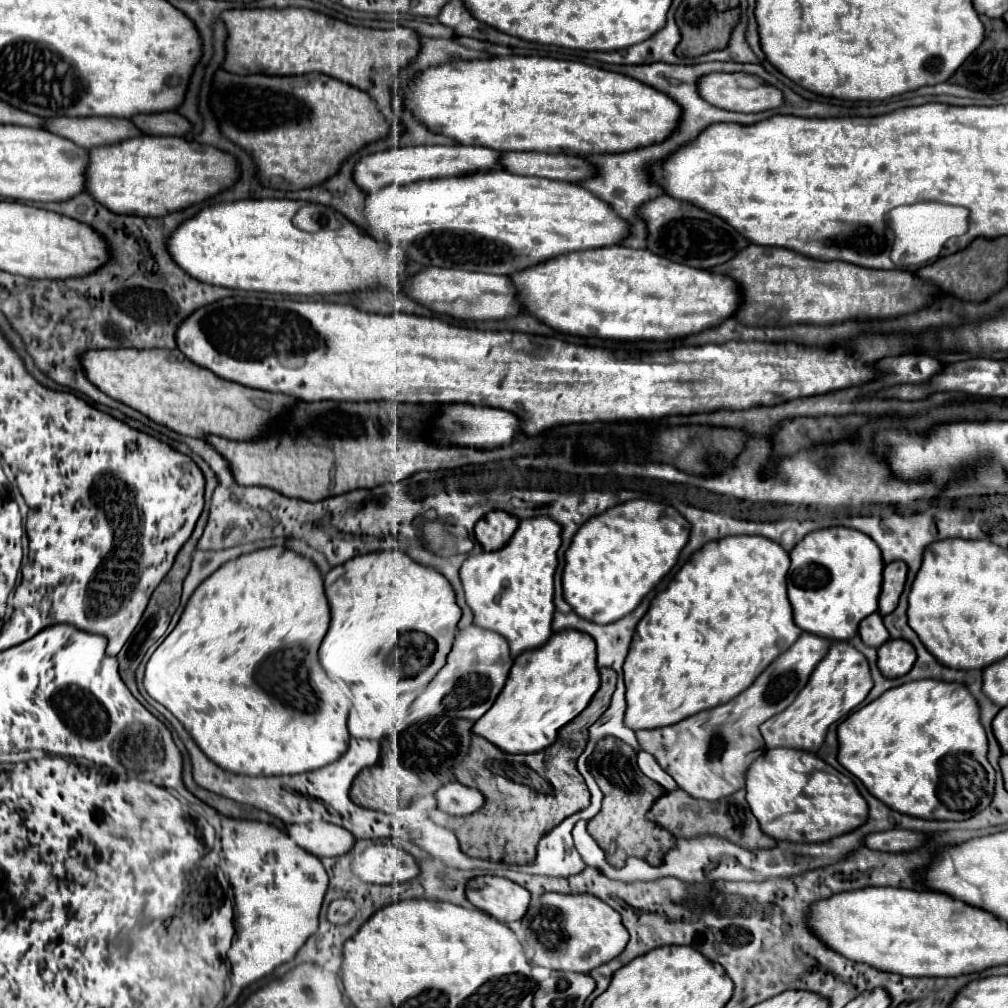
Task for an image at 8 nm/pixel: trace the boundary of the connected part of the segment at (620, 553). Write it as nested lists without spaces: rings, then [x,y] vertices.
[[[626,501],[592,517],[580,527],[566,551],[564,599],[588,621],[610,623],[622,619],[676,565],[688,535],[690,523],[670,505],[656,501]]]

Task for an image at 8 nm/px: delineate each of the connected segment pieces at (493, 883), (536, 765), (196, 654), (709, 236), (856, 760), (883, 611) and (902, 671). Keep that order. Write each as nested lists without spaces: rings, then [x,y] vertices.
[[[494,875],[472,879],[466,895],[474,907],[504,923],[520,921],[530,905],[530,893],[524,887]]]
[[[602,667],[600,669],[600,691],[592,697],[592,703],[576,717],[572,723],[566,723],[558,731],[558,739],[554,745],[546,747],[544,751],[530,755],[528,767],[534,769],[540,777],[546,777],[546,781],[552,785],[550,795],[540,795],[530,787],[516,785],[512,781],[506,781],[506,777],[494,775],[484,767],[484,755],[470,751],[468,757],[464,757],[456,767],[454,767],[454,777],[460,783],[468,783],[470,787],[480,787],[486,795],[484,807],[476,815],[466,815],[466,817],[450,817],[444,815],[442,811],[430,811],[430,819],[446,829],[450,829],[458,841],[460,849],[468,857],[478,857],[478,859],[488,859],[488,861],[502,861],[502,863],[516,863],[516,865],[530,865],[536,859],[536,845],[546,835],[552,831],[558,823],[562,823],[566,817],[572,813],[578,813],[588,807],[590,803],[590,793],[588,787],[582,779],[582,775],[576,769],[576,759],[584,751],[588,743],[588,727],[598,721],[598,717],[608,709],[610,697],[616,687],[616,671]]]
[[[266,547],[258,549],[246,555],[240,555],[238,559],[232,559],[230,563],[224,563],[224,567],[218,567],[210,579],[204,579],[200,587],[192,593],[192,599],[188,599],[184,613],[174,627],[174,631],[162,641],[162,645],[152,653],[152,657],[146,663],[146,675],[144,675],[144,687],[146,691],[162,705],[166,705],[186,727],[186,731],[196,739],[200,749],[214,761],[220,763],[224,769],[232,773],[244,773],[244,775],[296,775],[312,769],[320,769],[324,765],[334,763],[340,759],[350,741],[350,733],[346,729],[350,699],[344,695],[344,691],[328,679],[324,669],[318,663],[318,647],[328,631],[330,623],[330,607],[324,595],[324,581],[314,565],[312,559],[306,559],[304,555],[298,555],[286,547]]]
[[[662,195],[660,199],[652,199],[652,203],[646,203],[644,221],[648,223],[648,249],[652,253],[692,267],[718,267],[734,259],[742,249],[750,245],[750,241],[724,219],[670,195]]]
[[[922,679],[892,687],[838,725],[838,743],[838,763],[858,777],[876,799],[904,815],[962,821],[992,803],[994,769],[986,759],[988,739],[980,723],[980,707],[962,683]]]
[[[892,561],[884,567],[884,583],[882,583],[880,609],[878,609],[882,617],[896,609],[898,599],[906,585],[906,577],[908,577],[908,567],[904,561]]]
[[[888,639],[878,649],[878,669],[888,679],[906,675],[912,669],[914,661],[916,661],[916,651],[904,639]]]

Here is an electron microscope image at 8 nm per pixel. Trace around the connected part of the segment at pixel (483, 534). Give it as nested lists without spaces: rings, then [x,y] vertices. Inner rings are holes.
[[[490,511],[476,523],[476,539],[486,551],[496,551],[508,543],[518,527],[518,517],[504,511]]]

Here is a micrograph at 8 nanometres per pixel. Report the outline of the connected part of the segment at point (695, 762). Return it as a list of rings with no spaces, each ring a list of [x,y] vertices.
[[[802,633],[786,653],[770,663],[770,667],[732,701],[692,715],[670,727],[636,731],[640,749],[654,755],[658,765],[694,799],[718,801],[736,793],[744,787],[746,769],[766,751],[758,727],[772,715],[782,713],[796,699],[800,689],[808,683],[814,667],[828,653],[830,645],[832,641],[824,637]]]

